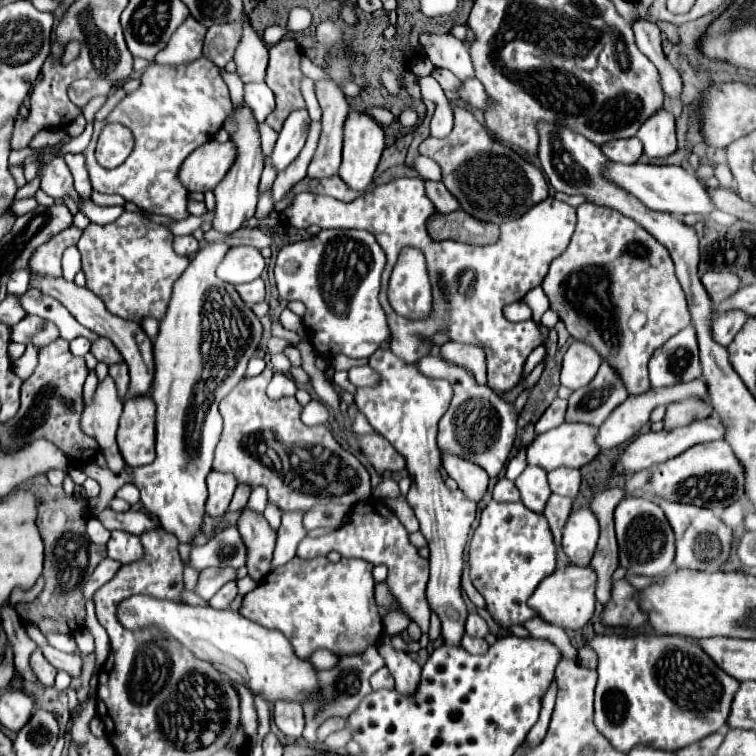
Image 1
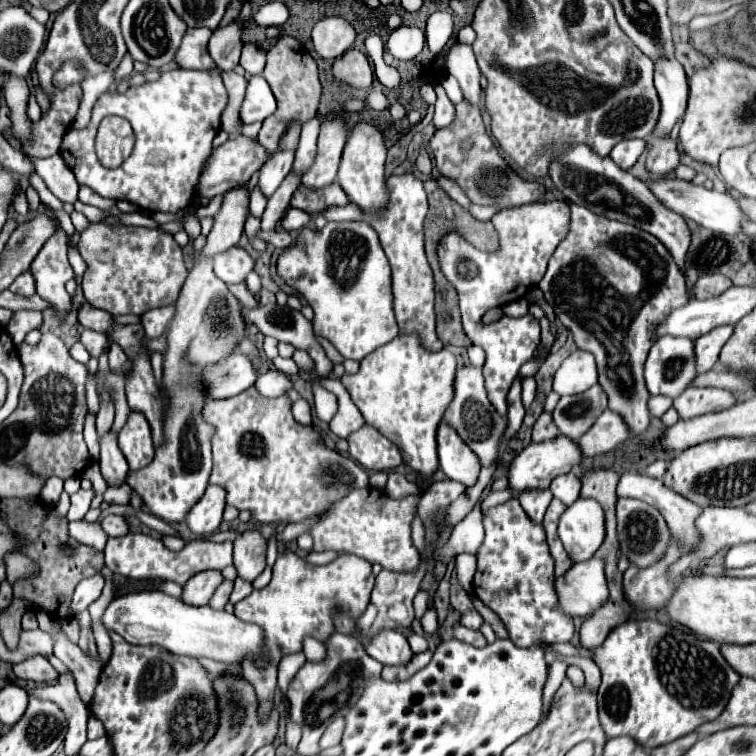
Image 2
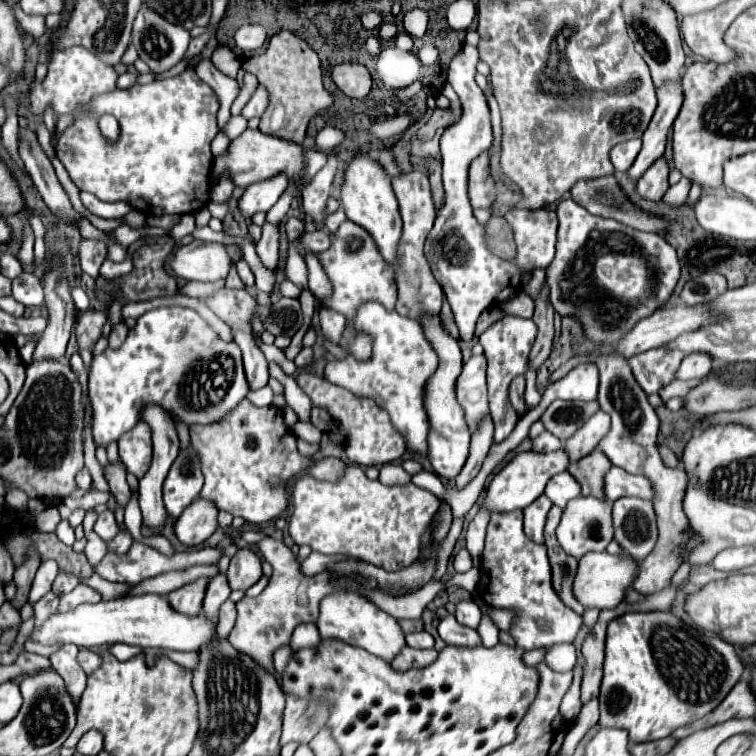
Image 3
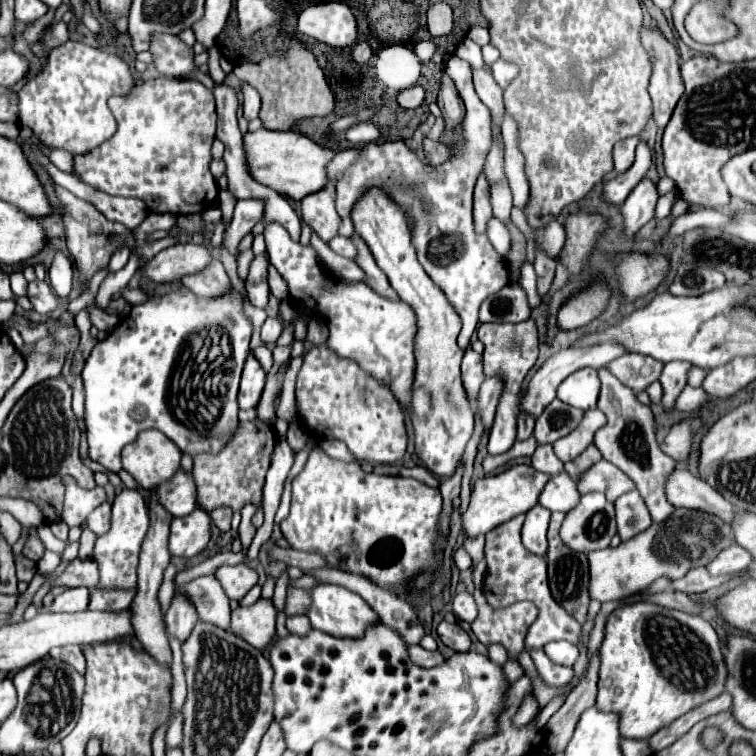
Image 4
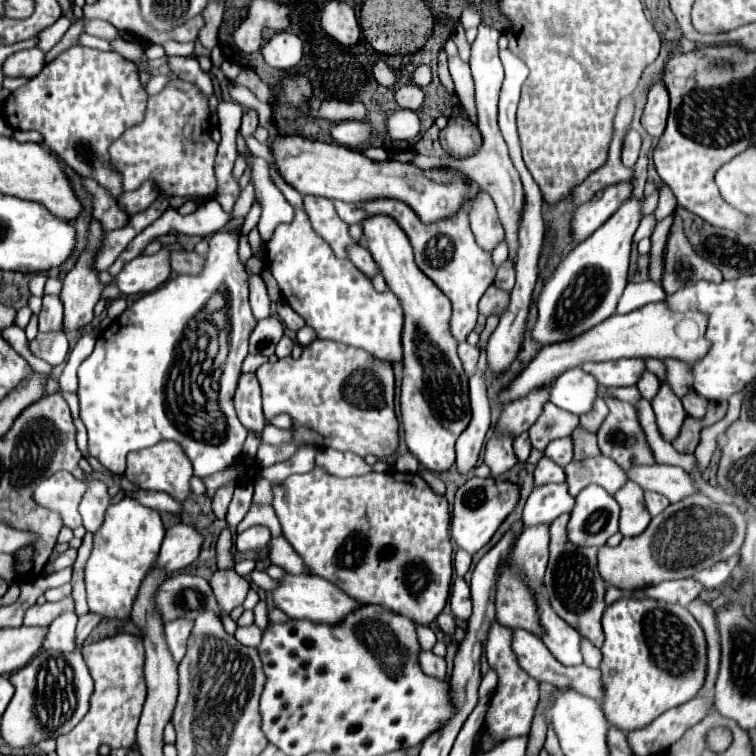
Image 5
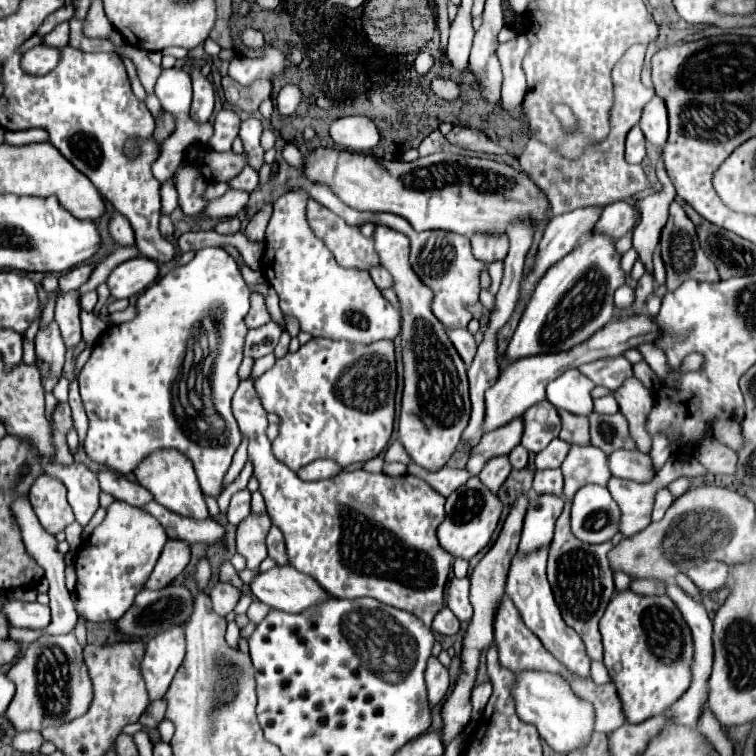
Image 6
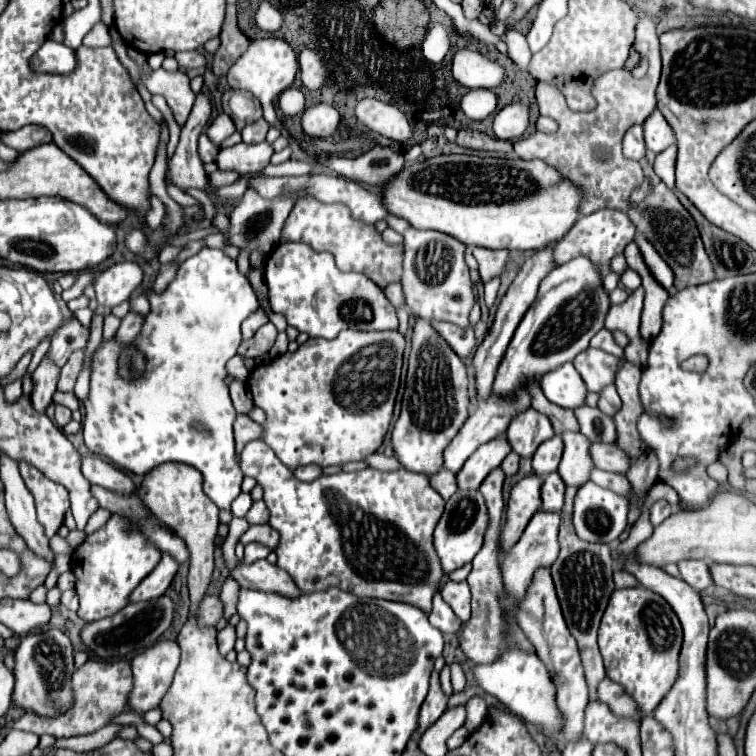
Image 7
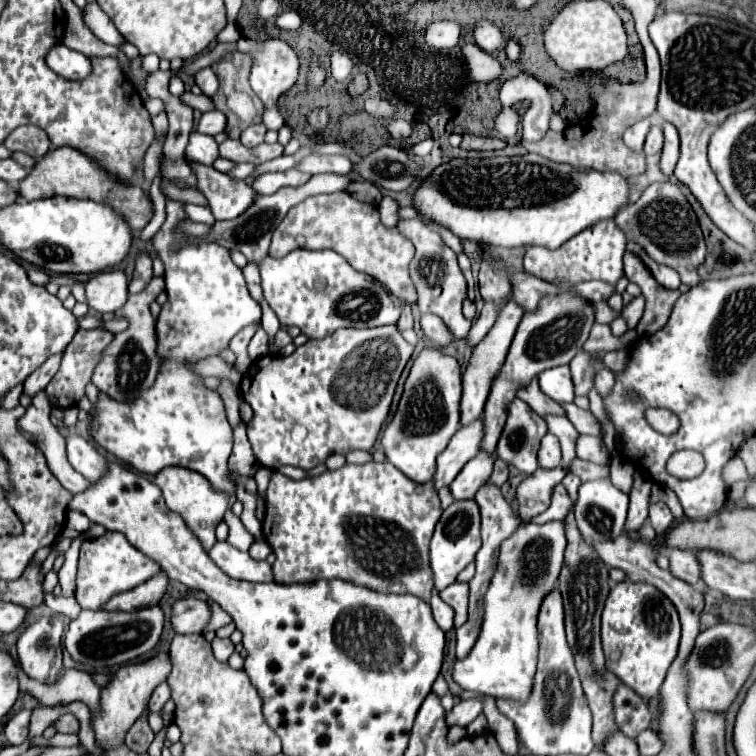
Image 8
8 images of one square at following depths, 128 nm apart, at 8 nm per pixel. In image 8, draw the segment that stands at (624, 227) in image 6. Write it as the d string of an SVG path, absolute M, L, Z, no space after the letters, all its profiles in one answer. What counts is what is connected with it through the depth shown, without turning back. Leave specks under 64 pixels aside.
M614 218L600 220L592 228L582 230L568 242L564 242L558 250L544 250L540 246L528 246L524 256L524 268L528 274L534 274L548 282L566 282L578 284L584 280L604 280L616 284L622 272L622 256L626 252L626 236L616 226Z

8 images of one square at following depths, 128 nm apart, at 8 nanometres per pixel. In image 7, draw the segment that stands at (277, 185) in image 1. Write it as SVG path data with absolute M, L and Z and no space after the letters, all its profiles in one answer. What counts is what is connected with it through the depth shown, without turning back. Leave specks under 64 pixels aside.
M258 308L256 312L252 312L244 322L242 322L242 338L252 338L254 332L264 326L268 322L268 316L262 308Z

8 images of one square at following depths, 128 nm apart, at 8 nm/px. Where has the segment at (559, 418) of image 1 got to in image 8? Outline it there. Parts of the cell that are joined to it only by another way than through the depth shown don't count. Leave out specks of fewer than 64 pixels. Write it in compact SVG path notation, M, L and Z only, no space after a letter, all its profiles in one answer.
M558 484L552 492L552 502L550 506L536 518L532 518L532 522L542 524L542 522L550 522L550 520L564 520L564 516L568 514L568 510L572 508L572 502L568 498L568 492L562 484Z

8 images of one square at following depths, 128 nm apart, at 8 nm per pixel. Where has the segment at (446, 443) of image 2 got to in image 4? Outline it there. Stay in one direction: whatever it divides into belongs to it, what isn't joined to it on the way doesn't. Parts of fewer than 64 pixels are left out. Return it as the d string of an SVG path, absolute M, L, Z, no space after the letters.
M368 188L364 196L358 198L358 202L352 208L352 222L354 222L356 234L362 236L368 248L372 250L376 264L388 276L392 288L416 312L418 334L416 334L414 382L418 382L418 386L430 392L432 410L442 420L450 436L450 448L442 448L442 452L432 452L432 450L422 452L420 448L416 448L416 454L430 472L438 476L452 476L474 432L474 412L470 408L470 402L466 398L466 392L460 380L460 362L464 356L464 350L458 348L458 342L456 342L460 332L460 318L456 316L454 308L448 304L444 292L432 282L432 278L424 272L424 268L416 260L416 250L410 242L410 228L404 220L404 212L402 208L398 208L396 202L390 200L384 188Z

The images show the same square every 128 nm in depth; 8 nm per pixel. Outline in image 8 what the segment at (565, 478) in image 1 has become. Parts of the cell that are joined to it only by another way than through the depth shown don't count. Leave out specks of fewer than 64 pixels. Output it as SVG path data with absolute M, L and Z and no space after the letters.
M564 522L522 524L500 548L496 574L484 598L484 624L472 652L454 666L454 680L464 690L474 690L492 698L512 698L526 702L532 694L538 656L536 616L544 596L556 586L556 576L564 564Z

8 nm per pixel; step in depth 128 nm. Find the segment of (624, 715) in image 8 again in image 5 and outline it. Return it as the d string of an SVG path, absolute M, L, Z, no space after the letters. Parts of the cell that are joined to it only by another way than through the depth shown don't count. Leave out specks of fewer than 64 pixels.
M580 634L580 650L584 656L584 664L590 668L598 668L600 660L602 660L602 652L590 640L586 640L586 636L582 636L582 634Z

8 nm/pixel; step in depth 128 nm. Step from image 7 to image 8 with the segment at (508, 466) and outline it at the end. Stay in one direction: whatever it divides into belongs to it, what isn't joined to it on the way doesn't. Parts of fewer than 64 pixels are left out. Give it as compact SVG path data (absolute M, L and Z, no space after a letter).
M498 458L496 464L494 464L494 472L492 472L492 476L490 476L488 482L496 484L496 486L502 486L506 480L508 480L508 462L504 462L504 460Z

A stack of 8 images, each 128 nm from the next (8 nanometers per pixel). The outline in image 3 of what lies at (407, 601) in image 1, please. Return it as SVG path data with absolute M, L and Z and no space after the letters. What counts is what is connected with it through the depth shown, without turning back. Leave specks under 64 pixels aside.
M348 466L336 484L300 476L294 484L292 506L288 530L298 546L308 544L320 554L358 556L386 572L396 572L418 558L420 536L434 518L440 500L414 484L384 486L378 480L368 480L360 466Z

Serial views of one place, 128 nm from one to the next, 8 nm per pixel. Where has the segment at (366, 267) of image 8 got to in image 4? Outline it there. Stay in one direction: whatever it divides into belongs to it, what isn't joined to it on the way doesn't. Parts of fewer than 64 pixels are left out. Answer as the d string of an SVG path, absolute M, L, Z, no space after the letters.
M326 184L322 190L304 196L300 202L302 220L324 240L328 242L338 234L340 216L334 208L334 184Z

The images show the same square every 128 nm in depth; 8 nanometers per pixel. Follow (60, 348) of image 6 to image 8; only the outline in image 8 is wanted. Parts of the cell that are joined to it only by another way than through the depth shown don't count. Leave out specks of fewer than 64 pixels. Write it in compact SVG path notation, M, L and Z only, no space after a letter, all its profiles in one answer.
M40 390L34 398L32 404L28 406L26 414L18 420L18 428L30 436L30 440L44 452L48 466L60 480L60 484L70 490L72 494L86 492L92 484L80 476L66 460L66 440L64 436L56 430L56 426L50 422L50 402L44 390Z

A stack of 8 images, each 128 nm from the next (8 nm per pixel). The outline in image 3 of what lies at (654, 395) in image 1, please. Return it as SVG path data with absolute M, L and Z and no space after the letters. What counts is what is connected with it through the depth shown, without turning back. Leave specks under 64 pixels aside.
M602 410L596 412L570 440L564 442L564 450L568 452L570 462L588 456L598 446L602 436L608 434L608 428L610 428L610 416Z

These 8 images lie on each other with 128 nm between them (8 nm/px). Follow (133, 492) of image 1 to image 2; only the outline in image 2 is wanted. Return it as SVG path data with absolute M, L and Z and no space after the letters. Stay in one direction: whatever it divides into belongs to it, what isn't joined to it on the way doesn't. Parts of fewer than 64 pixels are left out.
M124 484L118 488L108 488L104 494L104 500L108 504L130 504L130 496L132 496L132 488Z

